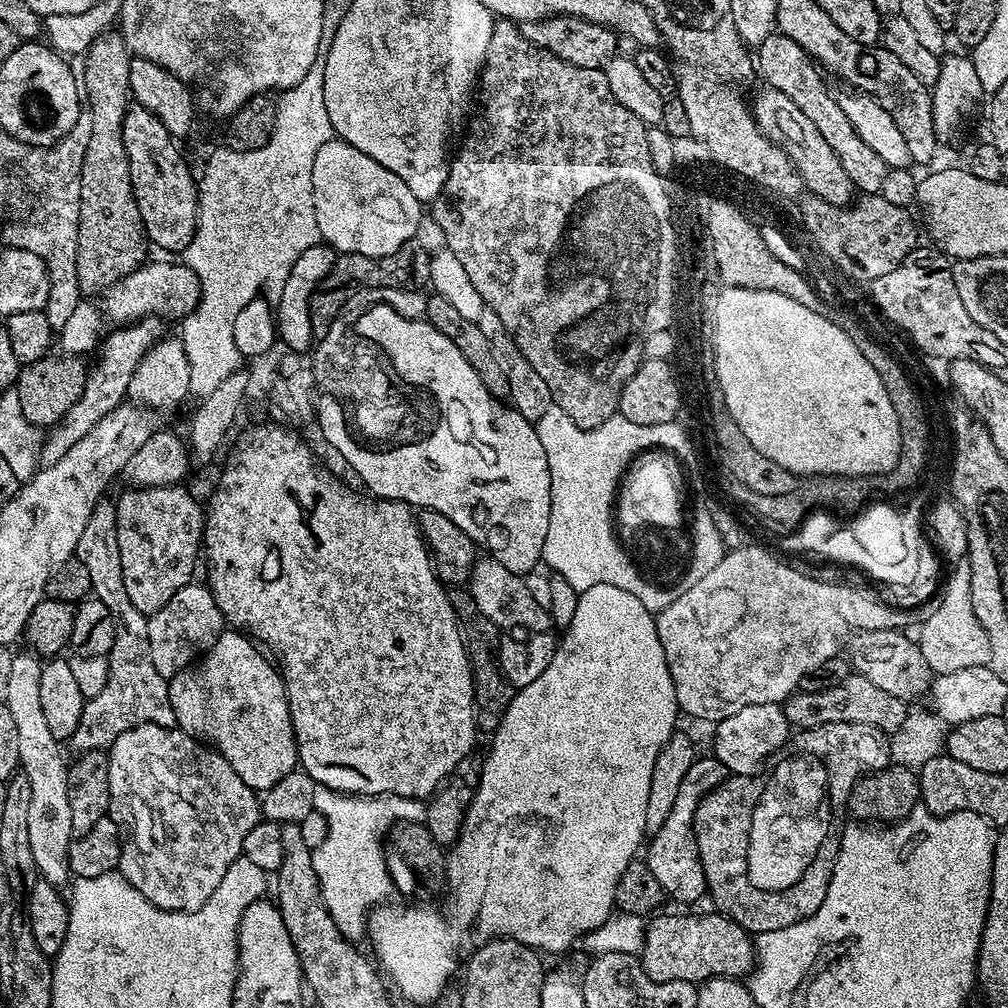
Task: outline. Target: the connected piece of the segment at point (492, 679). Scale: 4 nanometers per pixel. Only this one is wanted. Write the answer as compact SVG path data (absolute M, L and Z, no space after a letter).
M453 587L448 592L448 601L454 610L462 646L466 650L468 661L472 667L472 683L476 686L476 708L483 715L485 712L488 716L499 718L510 706L514 695L508 679L504 676L504 671L500 669L502 629L494 622L490 622L490 618L486 618L486 614L482 614L482 610L478 610L478 602L474 602L472 593L468 591L467 587Z

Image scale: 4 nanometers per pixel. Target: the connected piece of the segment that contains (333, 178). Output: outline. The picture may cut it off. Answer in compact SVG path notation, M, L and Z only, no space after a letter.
M333 138L318 150L312 171L312 193L314 194L314 218L318 218L318 230L323 243L331 244L337 253L362 254L363 256L385 256L394 254L398 246L413 239L422 219L422 201L410 194L410 186L398 178L386 166L374 162L362 150L350 146L345 140Z

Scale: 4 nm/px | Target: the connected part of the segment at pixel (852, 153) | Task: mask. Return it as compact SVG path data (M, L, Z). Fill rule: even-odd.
M773 30L755 49L754 64L759 75L760 72L764 75L763 83L767 87L786 94L786 98L790 98L790 102L794 102L794 106L798 106L798 110L802 110L802 114L806 114L806 118L814 122L818 134L826 138L830 150L834 150L838 162L842 162L842 170L846 170L853 189L864 194L879 194L882 182L886 182L886 174L890 171L888 164L882 162L882 158L878 158L878 154L874 154L874 150L870 150L870 146L866 146L866 142L862 142L862 138L858 138L856 131L848 125L839 103L834 96L832 100L827 86L824 85L825 77L821 69L816 61L806 54L806 50L802 50L802 46L794 42L794 38L786 38L786 34Z

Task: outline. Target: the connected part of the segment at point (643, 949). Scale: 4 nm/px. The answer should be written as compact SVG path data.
M653 915L647 921L638 953L641 971L655 984L690 982L699 985L713 978L744 978L751 973L756 962L753 937L727 917L660 915Z

